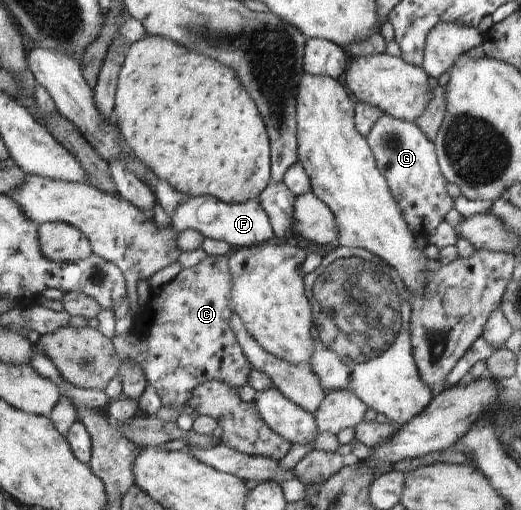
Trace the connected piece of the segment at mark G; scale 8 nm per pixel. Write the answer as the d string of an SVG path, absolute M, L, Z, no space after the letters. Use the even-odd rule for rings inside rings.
M383 114L371 127L366 139L377 159L378 169L387 179L391 194L407 219L407 225L415 231L415 237L419 237L419 249L423 249L429 245L428 234L433 233L435 227L443 221L443 215L453 209L453 199L445 191L447 181L438 165L434 143L414 122L399 120L388 114Z

